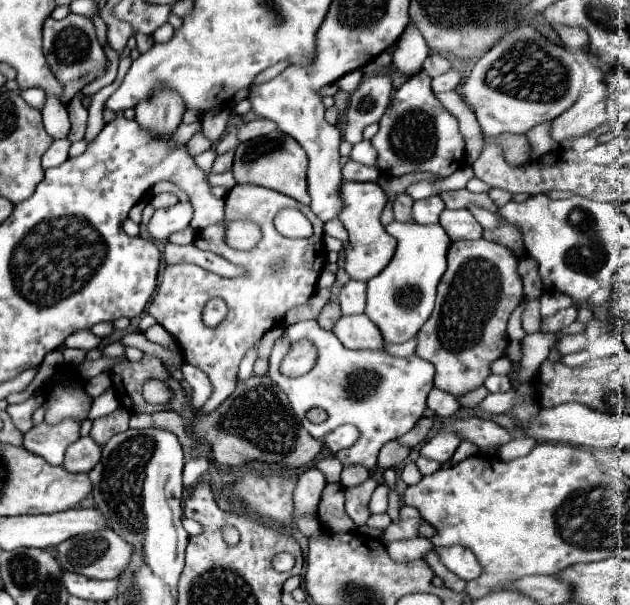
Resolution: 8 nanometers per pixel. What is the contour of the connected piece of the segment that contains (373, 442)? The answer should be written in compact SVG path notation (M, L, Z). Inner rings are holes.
M301 321L287 327L287 331L275 343L273 353L269 357L269 377L289 397L297 419L315 439L321 439L323 435L345 423L359 427L359 439L349 449L341 449L335 457L342 465L358 464L368 470L376 466L383 443L405 435L423 417L423 411L427 409L425 403L427 395L433 389L433 375L435 375L433 365L417 355L399 359L391 357L385 349L381 351L347 349L335 337L333 331L321 329L317 321ZM301 339L309 339L317 345L319 351L317 365L313 367L313 371L301 377L285 377L279 373L279 363L289 351L291 343ZM311 407L325 409L327 419L317 425L309 423L305 419L305 413Z

